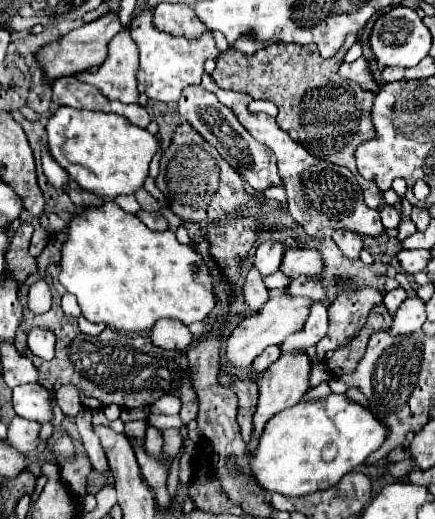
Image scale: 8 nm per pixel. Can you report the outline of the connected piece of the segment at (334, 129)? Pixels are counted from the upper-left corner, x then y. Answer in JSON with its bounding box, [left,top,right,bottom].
[212,34,382,208]

